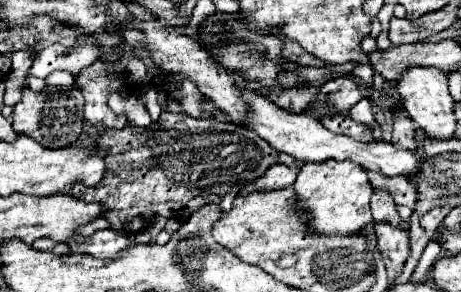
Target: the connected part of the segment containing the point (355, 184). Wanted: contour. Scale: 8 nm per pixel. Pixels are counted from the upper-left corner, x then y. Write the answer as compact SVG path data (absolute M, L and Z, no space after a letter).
M351 160L335 162L305 162L295 180L295 192L301 198L303 206L309 210L309 224L313 230L323 234L353 234L363 226L371 224L369 200L373 188L367 180L367 170Z

